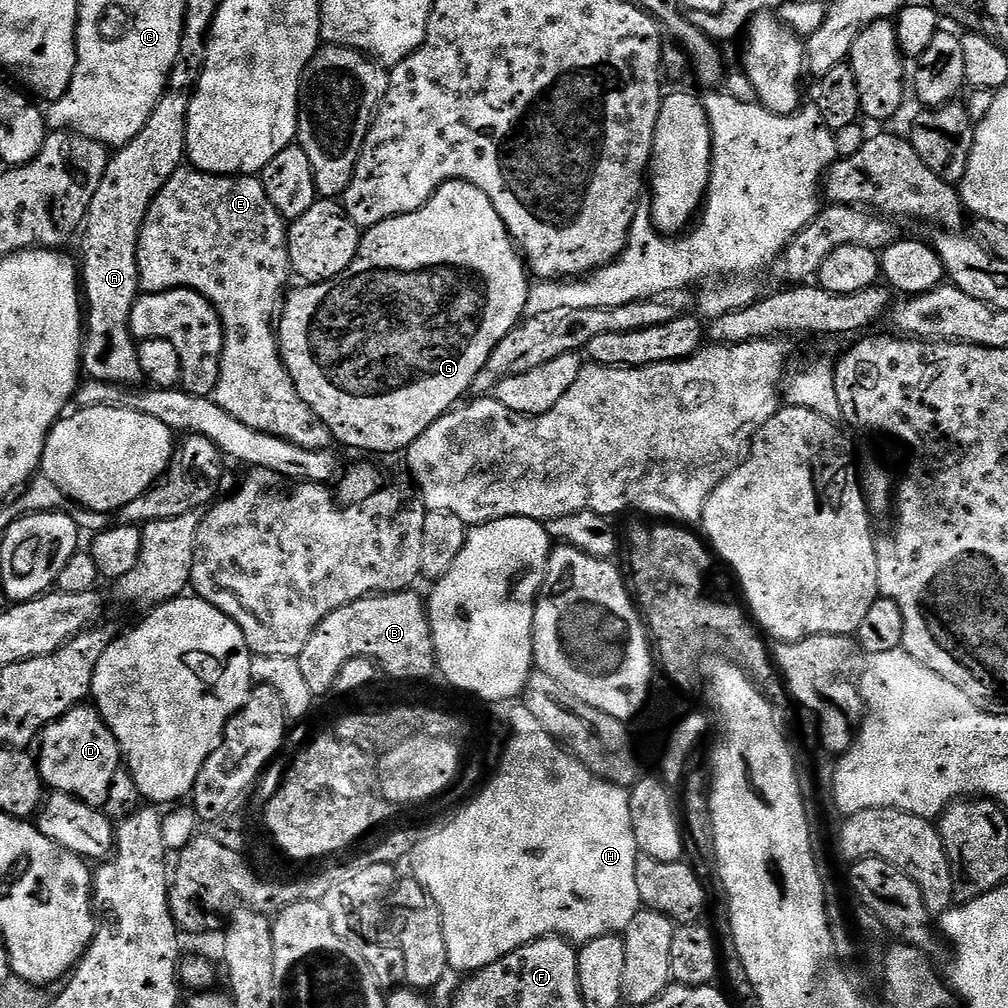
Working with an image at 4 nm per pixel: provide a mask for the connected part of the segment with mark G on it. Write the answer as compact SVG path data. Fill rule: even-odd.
M447 180L417 212L402 214L386 222L378 222L361 235L358 254L354 262L338 278L321 284L310 284L304 287L293 287L278 313L278 339L280 356L288 368L294 386L302 402L314 410L314 414L328 427L333 441L337 445L345 444L348 448L357 448L360 452L400 452L409 446L430 427L439 416L451 412L471 393L474 378L486 366L486 358L514 330L525 315L528 306L530 276L526 265L512 242L512 236L506 230L498 210L478 190L478 186L468 184L465 180Z

